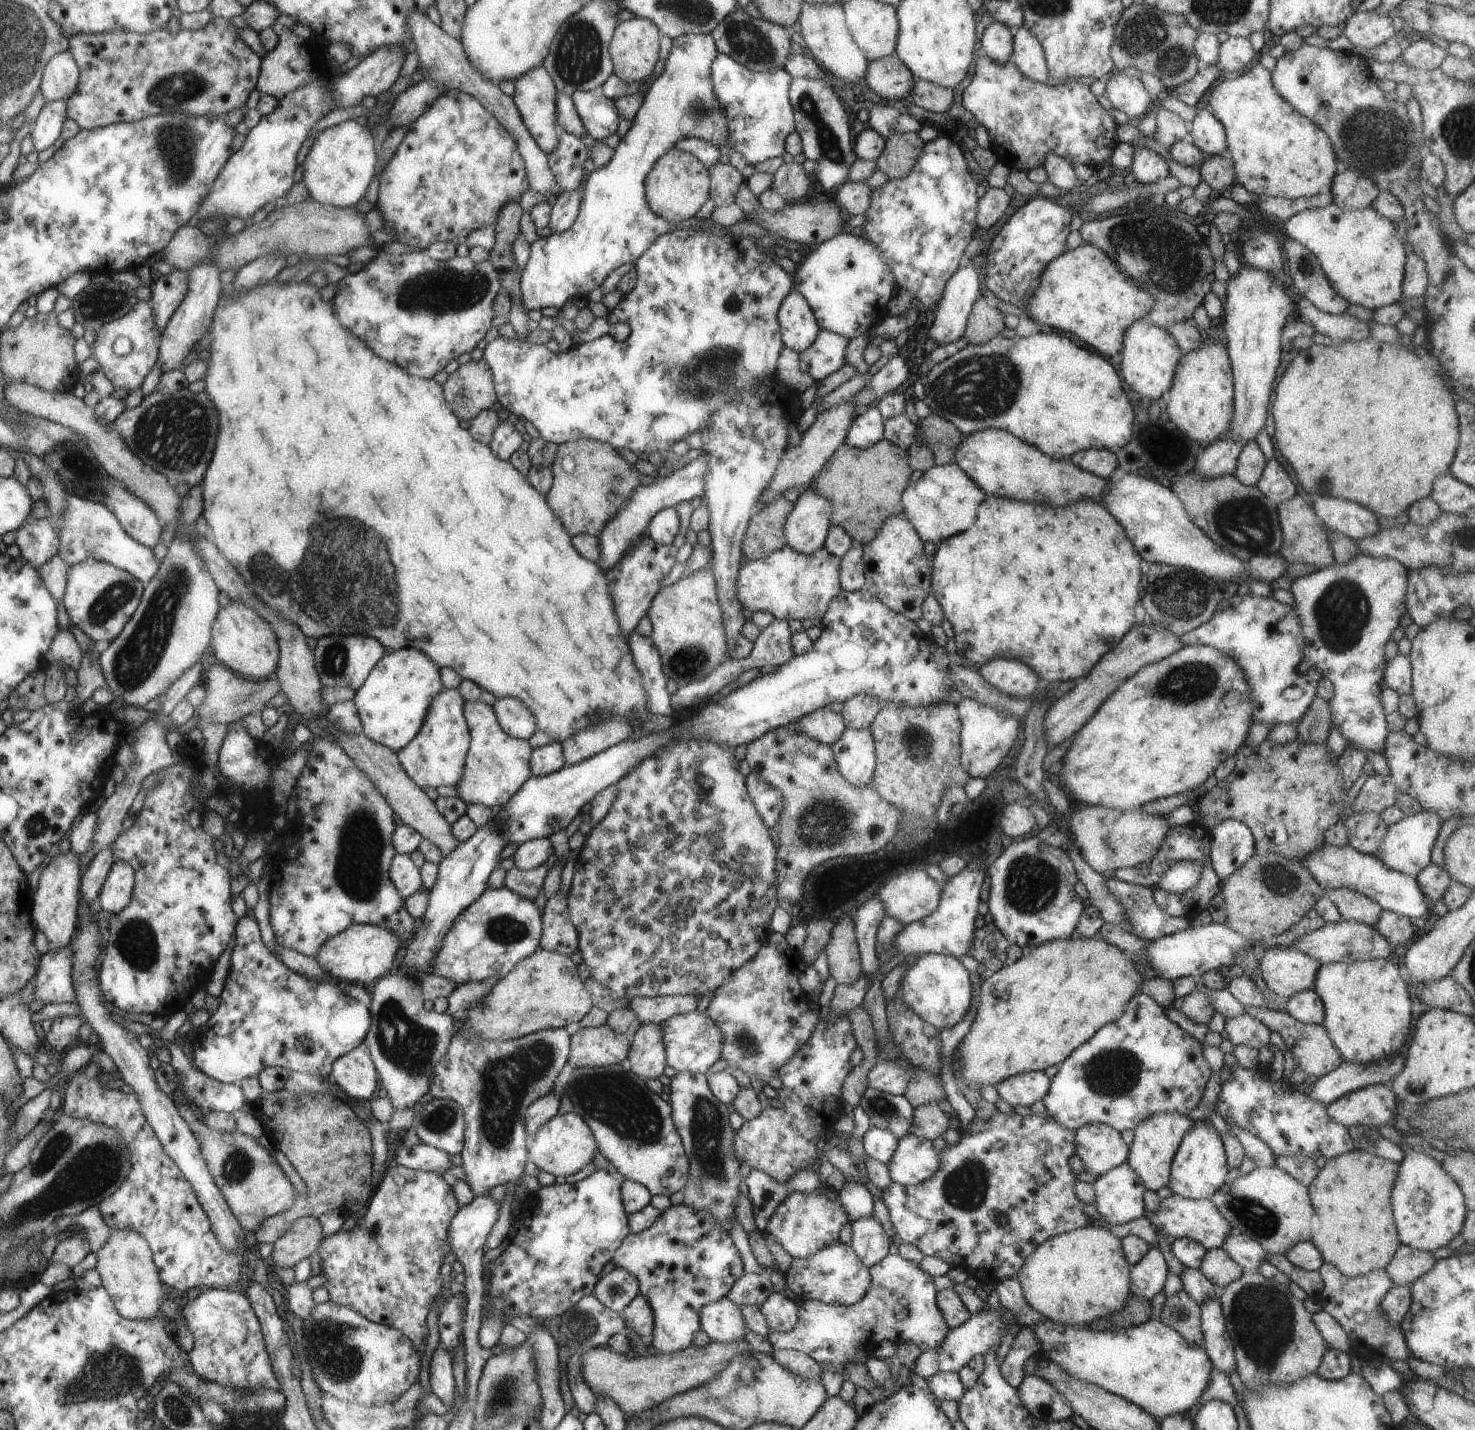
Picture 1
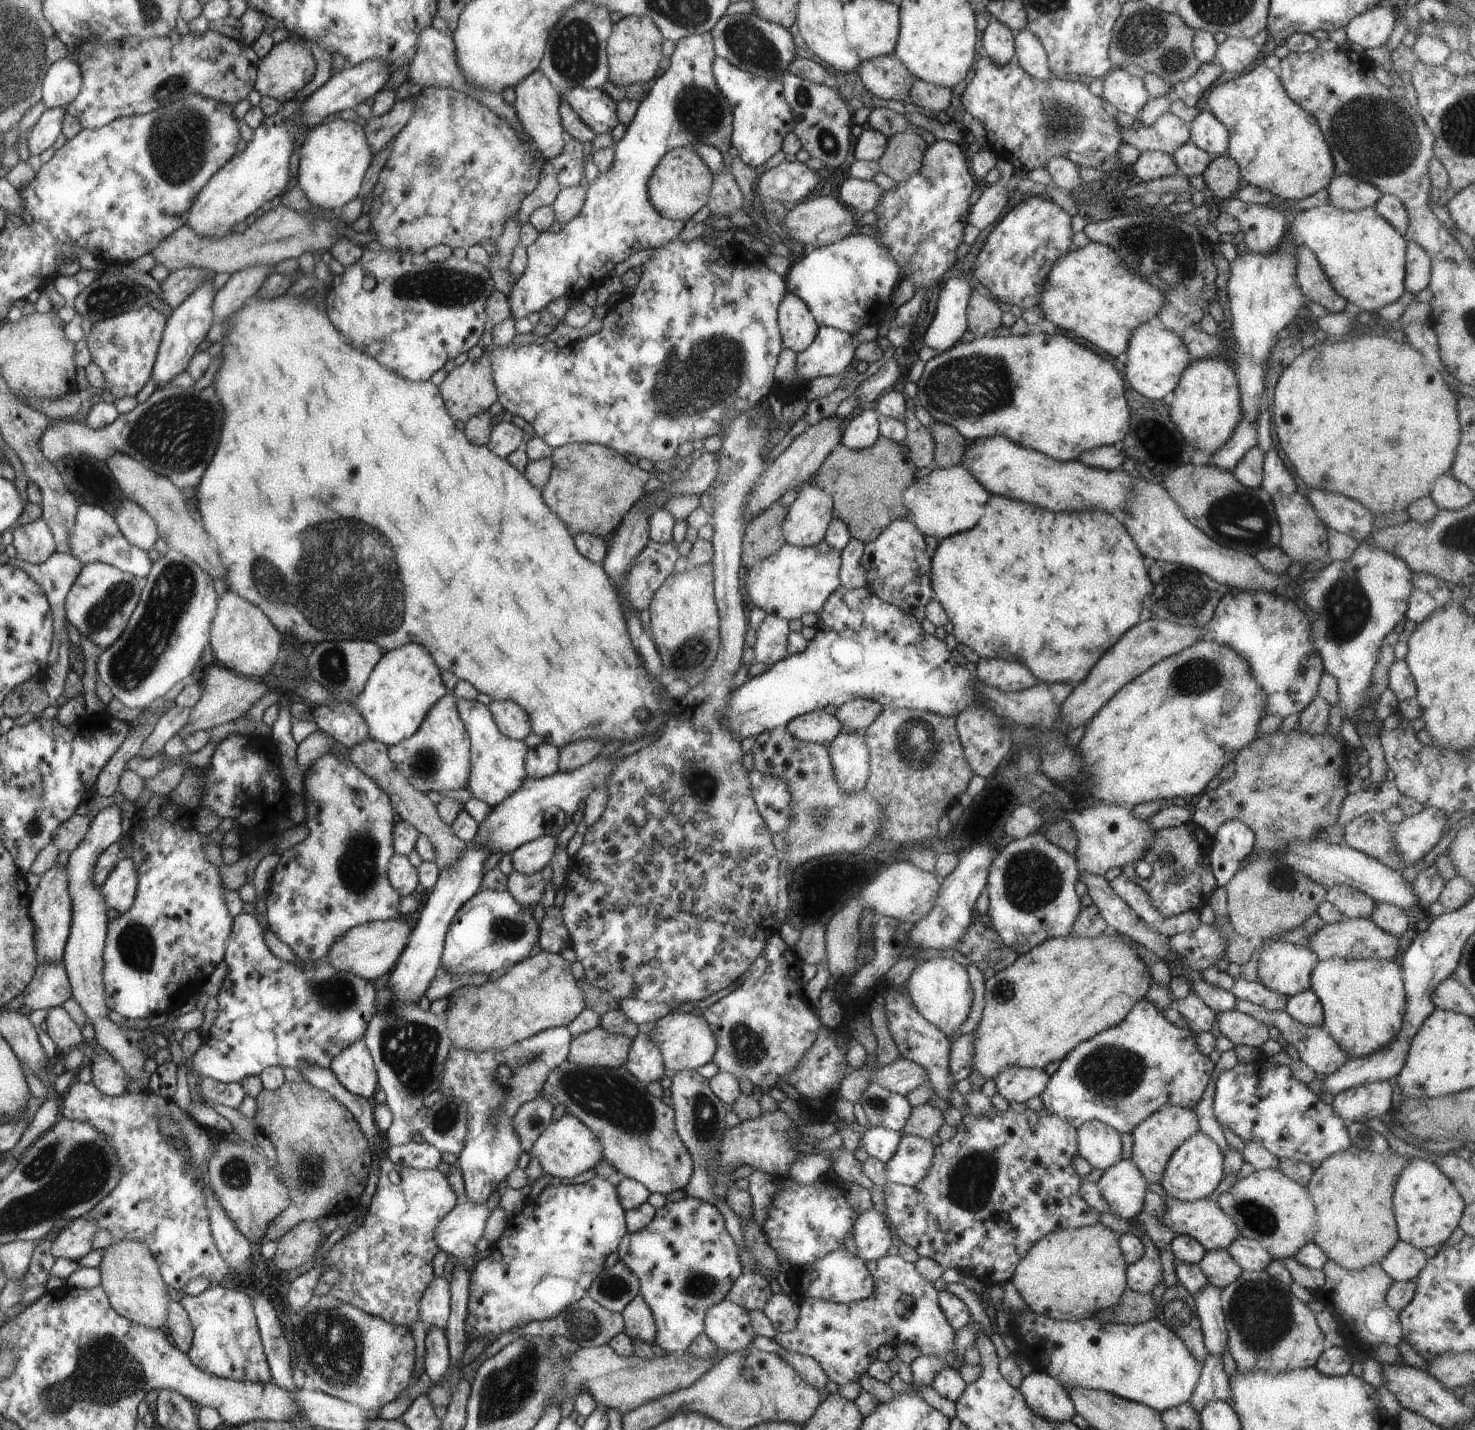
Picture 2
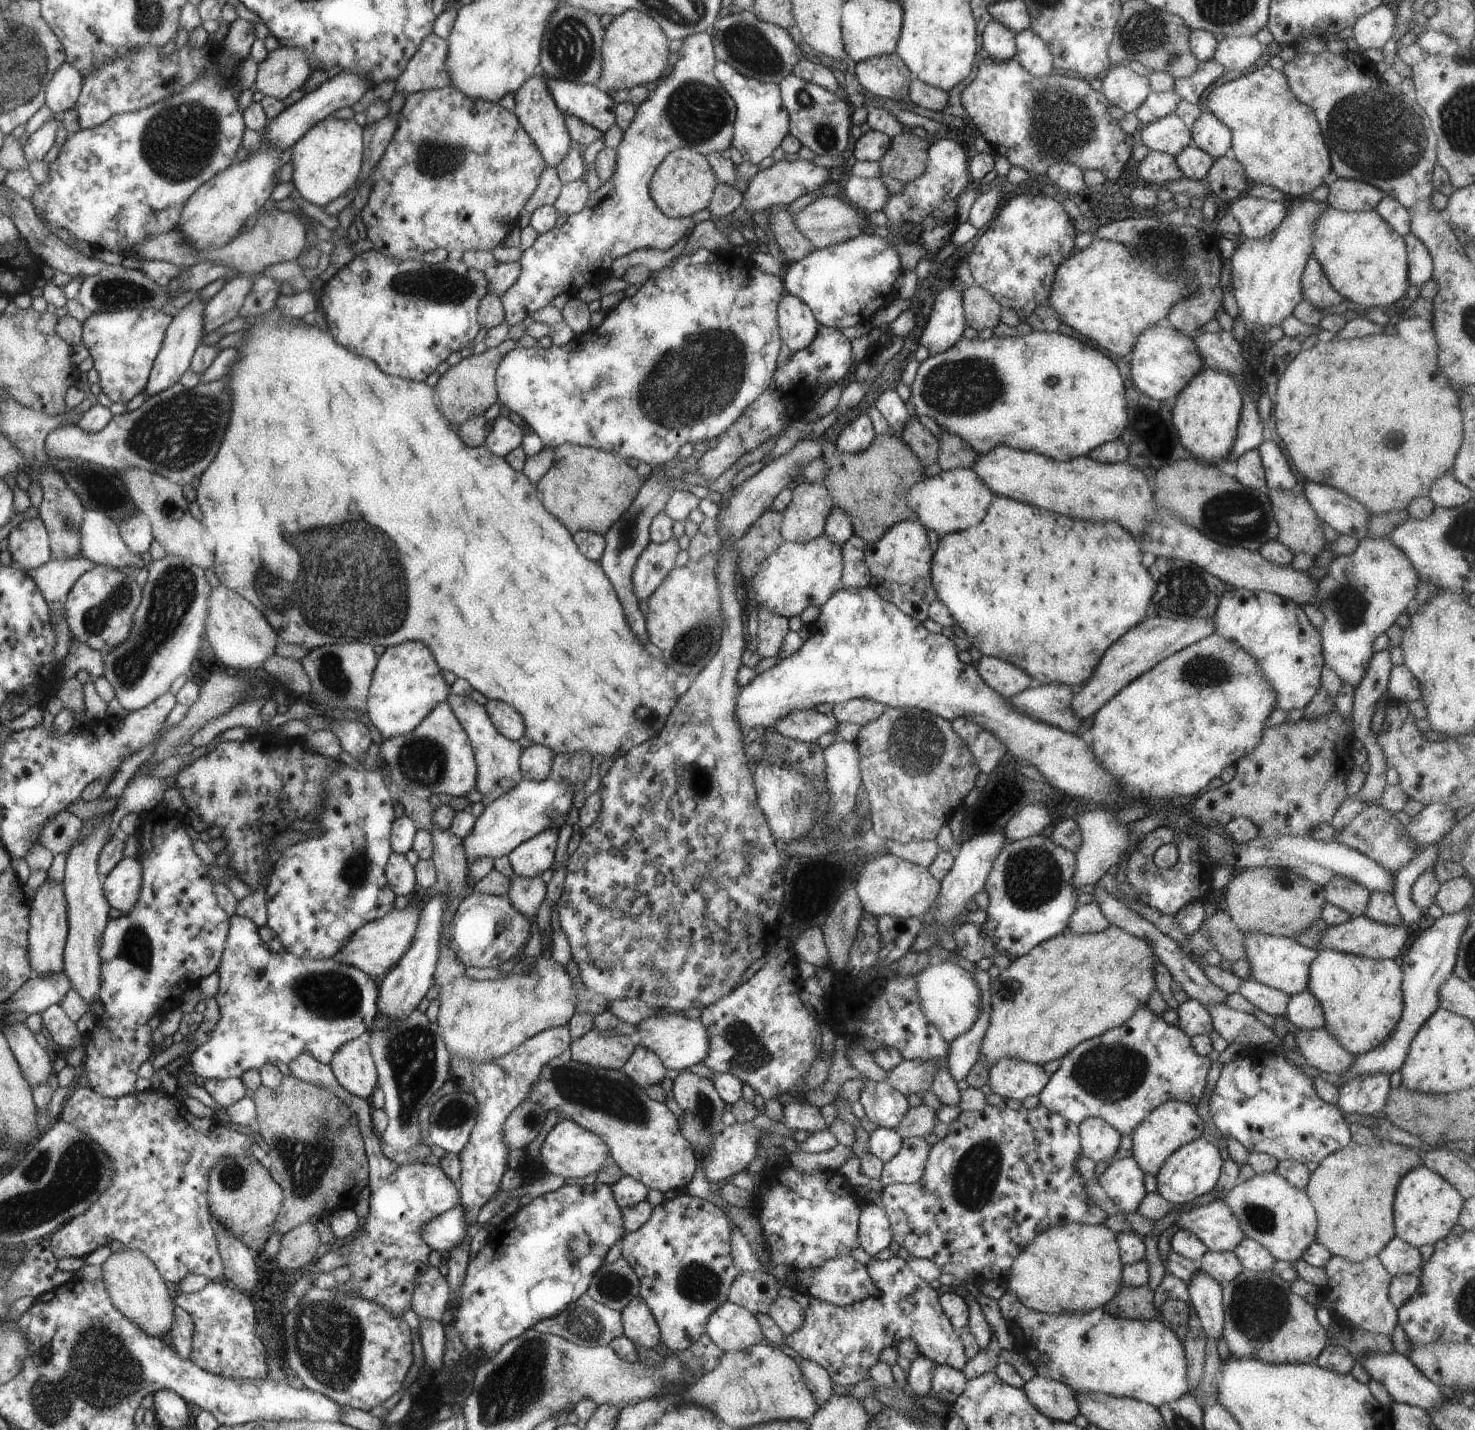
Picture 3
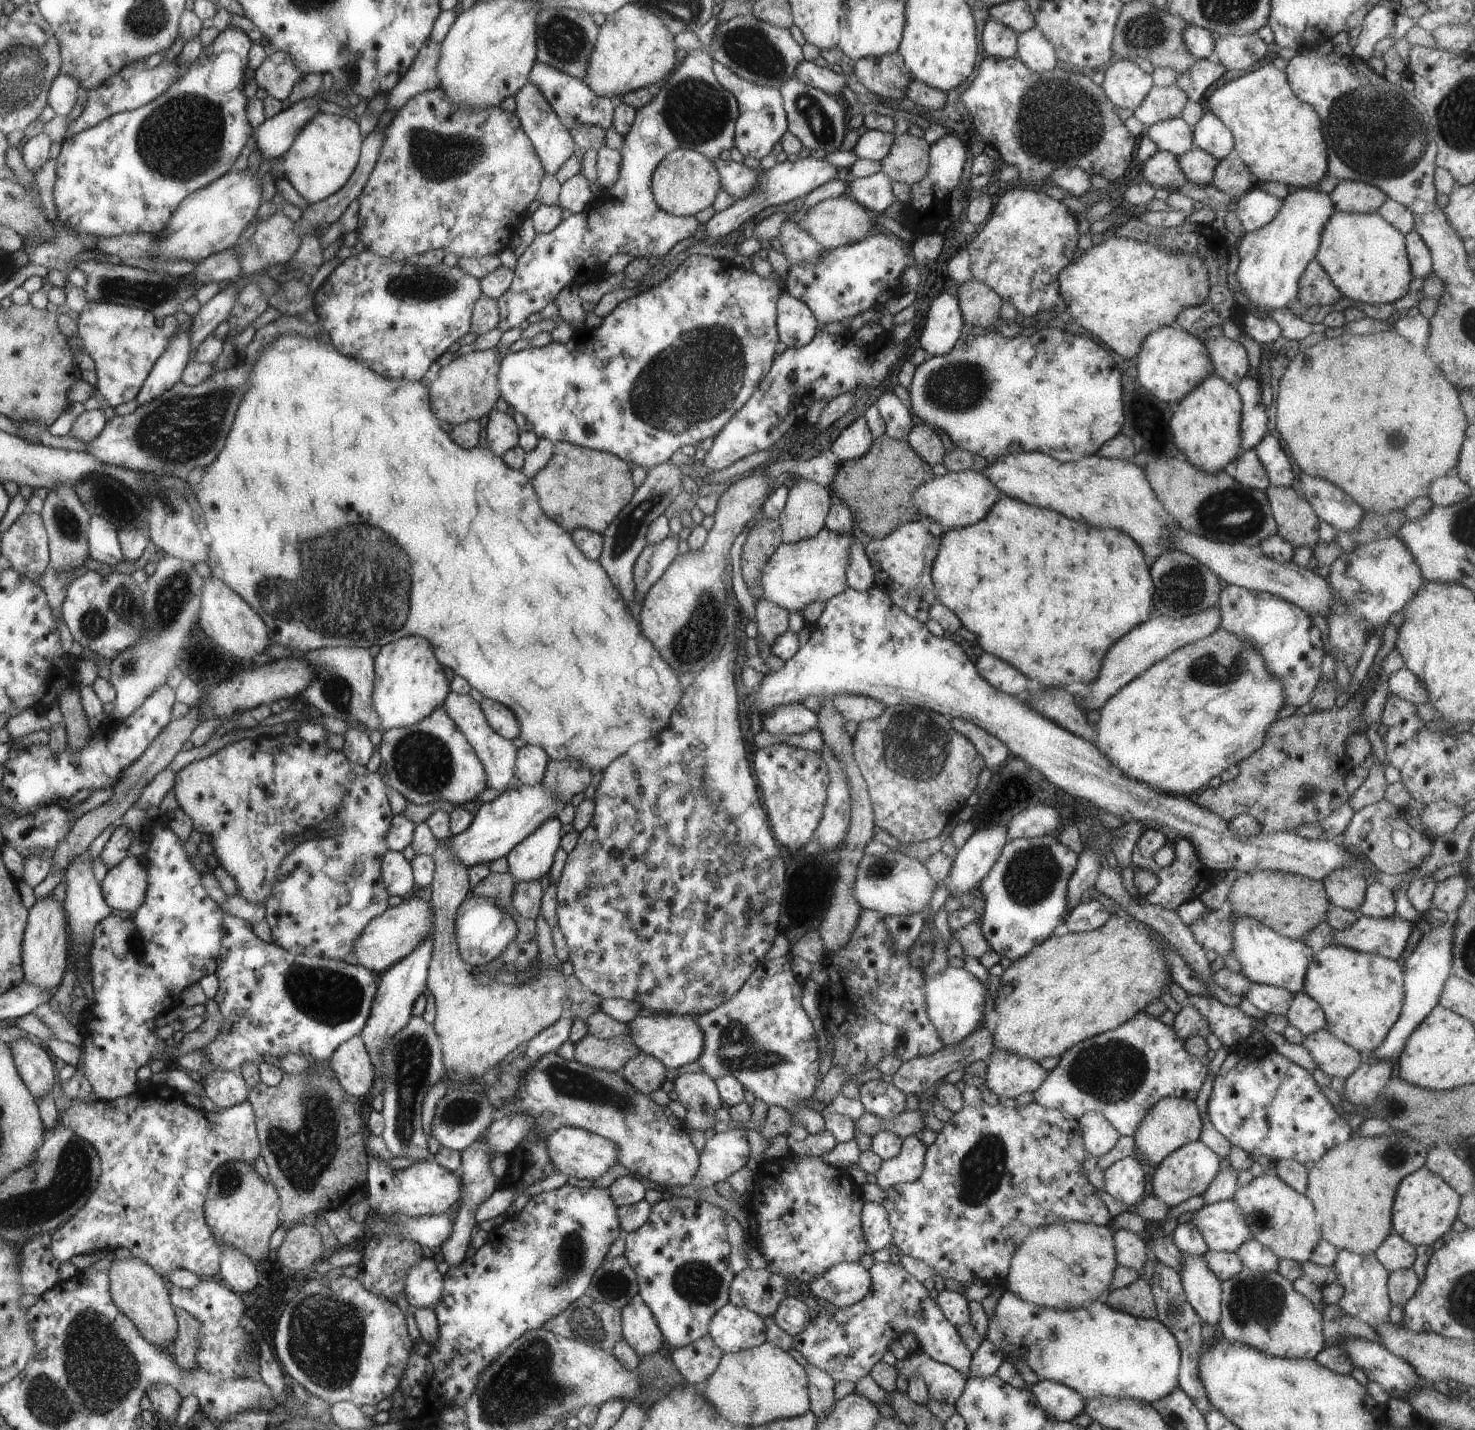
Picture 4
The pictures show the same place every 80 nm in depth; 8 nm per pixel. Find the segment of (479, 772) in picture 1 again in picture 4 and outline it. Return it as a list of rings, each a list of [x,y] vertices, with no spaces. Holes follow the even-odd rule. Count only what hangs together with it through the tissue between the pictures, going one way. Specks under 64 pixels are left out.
[[[451,691],[446,696],[443,706],[451,714],[453,720],[457,722],[458,729],[468,738],[469,744],[472,746],[478,760],[482,762],[488,786],[502,793],[509,788],[510,784],[514,786],[520,785],[520,778],[518,778],[516,770],[519,749],[516,748],[516,744],[508,738],[502,737],[493,729],[481,705],[476,700],[472,700],[470,695],[461,695]]]

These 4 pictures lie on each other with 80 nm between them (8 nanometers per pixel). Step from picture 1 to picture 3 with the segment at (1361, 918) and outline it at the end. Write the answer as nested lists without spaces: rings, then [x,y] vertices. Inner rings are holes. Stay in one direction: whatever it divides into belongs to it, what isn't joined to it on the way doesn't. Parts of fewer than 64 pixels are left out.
[[[1336,876],[1323,888],[1327,903],[1344,910],[1352,918],[1364,916],[1371,894],[1364,886],[1360,886],[1357,882],[1350,882],[1344,876]]]

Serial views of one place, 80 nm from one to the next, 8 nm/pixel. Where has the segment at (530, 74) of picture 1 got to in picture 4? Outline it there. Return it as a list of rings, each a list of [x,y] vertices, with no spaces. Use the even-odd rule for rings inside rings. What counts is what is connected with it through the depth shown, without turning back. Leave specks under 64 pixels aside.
[[[529,82],[517,93],[515,113],[520,118],[521,128],[528,134],[537,150],[538,157],[541,158],[542,165],[545,166],[545,174],[556,175],[560,166],[576,152],[576,145],[567,127],[562,124],[560,118],[556,116],[553,106],[544,98],[544,94]]]

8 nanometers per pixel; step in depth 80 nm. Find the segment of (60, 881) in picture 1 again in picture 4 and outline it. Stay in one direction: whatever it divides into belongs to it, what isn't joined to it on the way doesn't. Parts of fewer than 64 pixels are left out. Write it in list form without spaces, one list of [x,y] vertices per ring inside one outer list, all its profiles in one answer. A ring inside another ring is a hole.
[[[50,893],[46,898],[36,901],[30,909],[29,927],[26,928],[25,940],[23,944],[25,968],[25,979],[23,982],[34,984],[40,990],[56,990],[60,985],[60,980],[64,978],[66,972],[66,962],[68,962],[68,938],[66,938],[66,918],[64,918],[64,904],[53,898]]]

